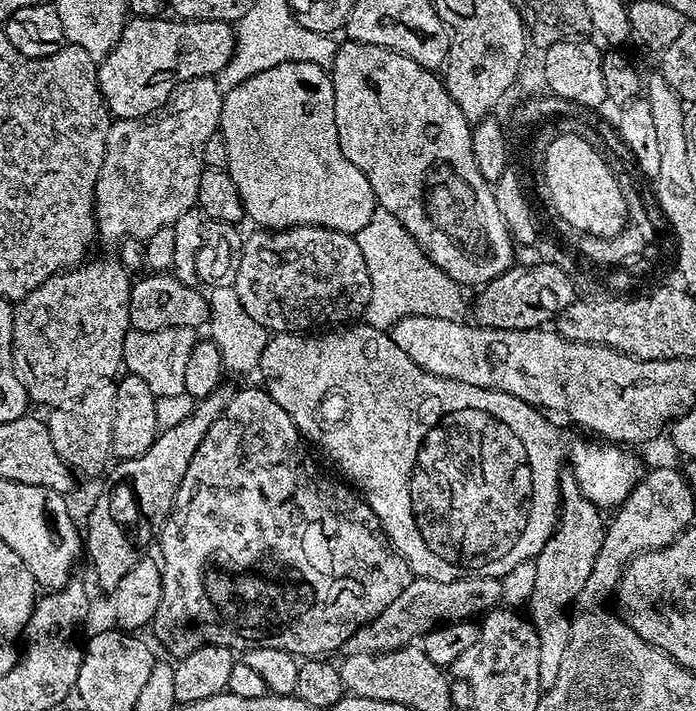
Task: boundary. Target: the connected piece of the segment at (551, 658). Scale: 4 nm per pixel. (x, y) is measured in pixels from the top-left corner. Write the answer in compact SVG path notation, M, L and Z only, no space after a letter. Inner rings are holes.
M568 474L560 482L560 514L556 521L556 529L552 537L542 546L542 550L536 555L536 570L534 574L534 594L530 594L526 605L526 615L532 621L534 630L538 634L538 678L541 689L547 690L554 686L558 678L558 672L562 670L562 660L566 658L566 650L570 650L570 615L578 594L582 594L582 588L586 586L586 578L590 578L590 570L594 570L594 560L598 558L598 550L602 550L606 520L601 509L596 507L592 500L587 500L580 491L580 483L575 475Z

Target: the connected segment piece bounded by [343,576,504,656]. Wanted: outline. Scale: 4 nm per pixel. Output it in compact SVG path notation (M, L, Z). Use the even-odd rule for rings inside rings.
M425 576L409 579L406 590L402 590L378 618L362 625L345 642L343 651L354 656L407 648L415 645L431 628L451 624L453 620L483 617L501 603L503 595L504 585L494 576L459 576L454 582L438 582Z

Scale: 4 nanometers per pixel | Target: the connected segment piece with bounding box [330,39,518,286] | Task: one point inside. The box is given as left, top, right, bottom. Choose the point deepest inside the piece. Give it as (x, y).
(396, 121)

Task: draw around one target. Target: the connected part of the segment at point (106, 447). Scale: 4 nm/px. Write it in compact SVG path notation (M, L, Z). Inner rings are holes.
M105 382L99 388L92 388L75 404L47 413L46 423L50 430L50 442L57 454L68 463L69 468L77 473L85 472L88 476L96 476L109 467L114 456L112 443L114 442L115 401L115 383Z

